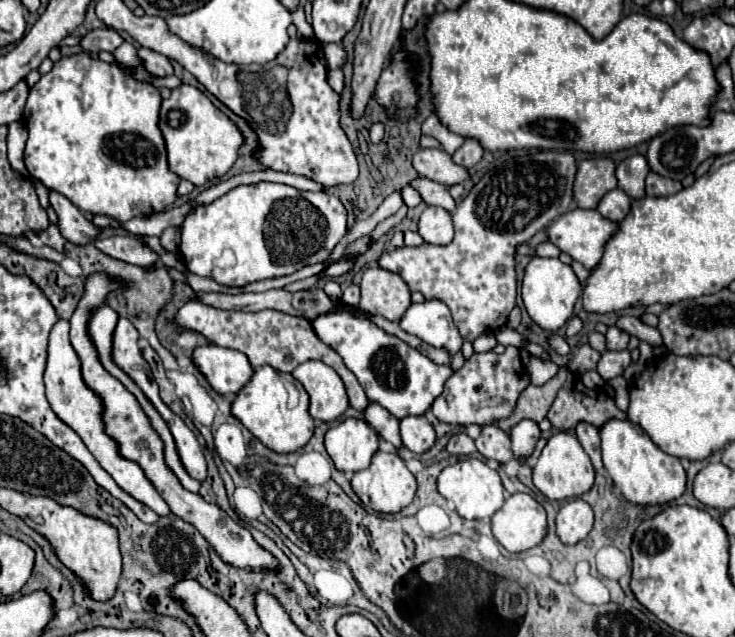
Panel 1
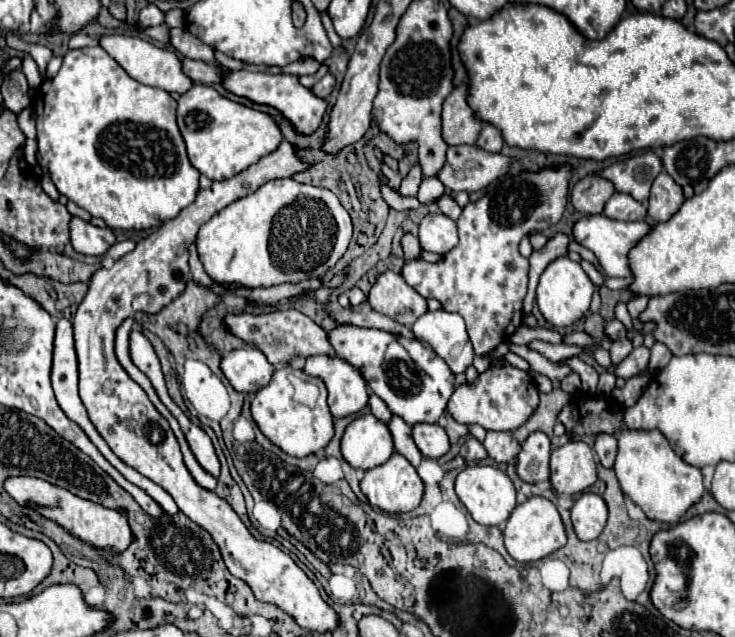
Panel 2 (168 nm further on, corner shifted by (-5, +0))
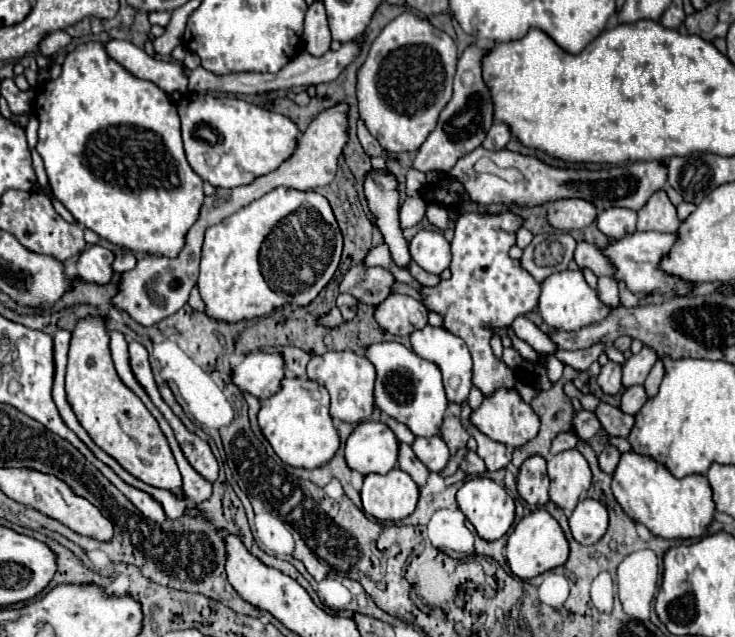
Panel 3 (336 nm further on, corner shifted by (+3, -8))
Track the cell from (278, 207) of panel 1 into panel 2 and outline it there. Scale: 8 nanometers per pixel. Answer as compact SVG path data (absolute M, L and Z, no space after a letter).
M290 178L270 180L256 192L240 198L220 210L198 232L198 256L208 276L216 282L240 284L246 288L270 288L282 282L304 282L310 278L324 278L324 274L344 256L352 238L352 222L346 208L338 202L336 194L326 188L300 184Z

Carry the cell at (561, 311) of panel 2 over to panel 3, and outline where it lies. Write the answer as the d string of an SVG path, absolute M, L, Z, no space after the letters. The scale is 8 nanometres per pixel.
M564 270L558 274L550 274L550 278L546 278L540 286L542 286L542 294L538 300L538 312L542 320L554 330L568 330L568 332L578 330L582 326L588 326L592 322L606 318L606 314L612 310L598 300L598 292L586 284L580 270L576 272Z

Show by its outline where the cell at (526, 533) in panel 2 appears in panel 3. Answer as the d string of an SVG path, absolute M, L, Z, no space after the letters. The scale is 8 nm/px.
M538 508L534 512L526 514L510 530L508 542L506 542L506 558L508 558L508 566L510 566L512 574L516 574L522 580L528 580L546 570L562 566L568 558L568 540L564 538L560 524L544 508Z

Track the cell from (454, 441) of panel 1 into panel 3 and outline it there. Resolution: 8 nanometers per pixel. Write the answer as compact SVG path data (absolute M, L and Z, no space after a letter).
M468 452L468 454L464 456L462 464L460 464L460 470L464 470L466 474L476 476L476 474L482 474L482 472L486 470L486 464L484 464L484 460L482 460L476 452Z

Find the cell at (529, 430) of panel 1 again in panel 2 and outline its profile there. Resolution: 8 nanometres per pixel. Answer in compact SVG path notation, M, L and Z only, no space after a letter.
M534 432L522 444L518 456L518 476L528 484L538 484L550 478L550 438L542 432Z

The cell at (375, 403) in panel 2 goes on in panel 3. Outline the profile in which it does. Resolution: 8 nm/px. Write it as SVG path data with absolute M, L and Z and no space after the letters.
M388 418L388 420L384 420L384 424L386 426L390 426L390 430L394 430L394 434L396 434L396 438L400 440L400 442L406 442L406 444L412 444L414 442L414 434L404 426L404 424L400 424L400 422L396 422L394 418Z

